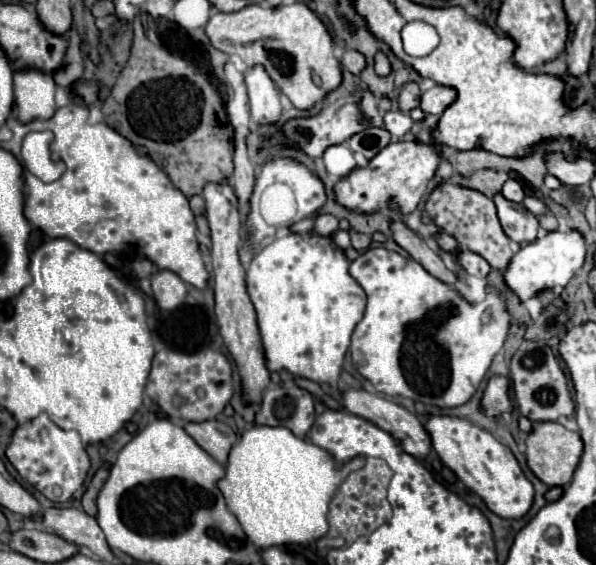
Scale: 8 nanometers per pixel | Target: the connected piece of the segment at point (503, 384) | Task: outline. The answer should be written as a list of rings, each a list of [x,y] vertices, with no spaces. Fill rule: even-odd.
[[[492,375],[486,391],[480,401],[480,409],[486,417],[498,419],[504,413],[512,413],[512,401],[510,401],[510,381],[502,375]]]

